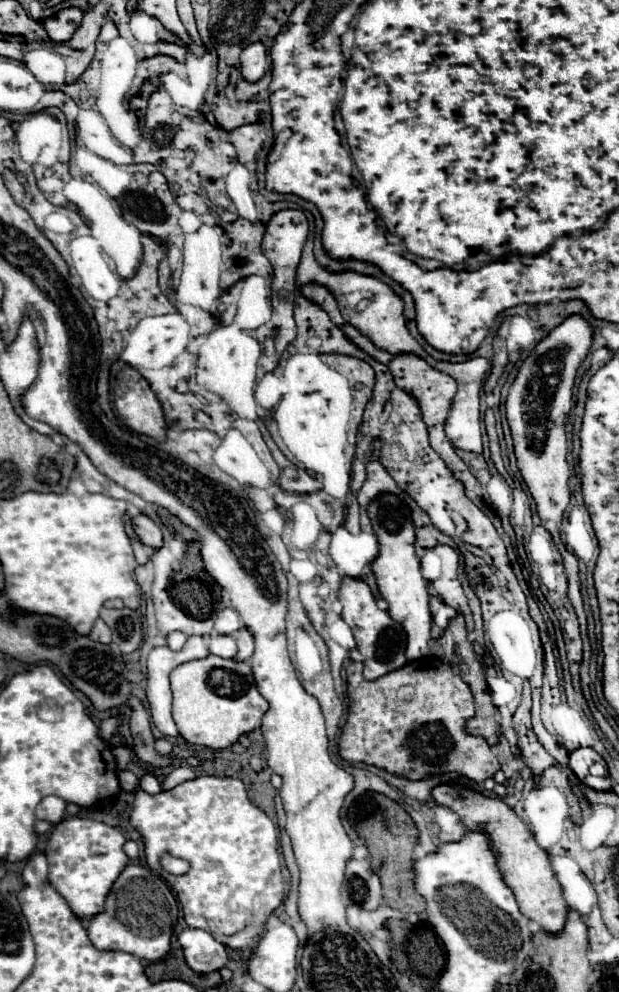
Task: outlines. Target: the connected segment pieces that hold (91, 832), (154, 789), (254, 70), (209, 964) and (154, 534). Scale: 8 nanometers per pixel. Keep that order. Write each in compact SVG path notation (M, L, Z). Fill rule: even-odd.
M65 818L61 820L47 842L45 854L49 862L49 882L69 902L77 916L93 916L103 910L105 896L129 858L123 852L125 836L117 828L91 818Z
M145 774L139 781L139 788L145 790L145 792L149 792L149 794L157 794L161 790L161 782L153 774Z
M261 42L249 44L241 52L241 74L247 82L257 82L267 70L267 48Z
M185 928L179 934L179 944L191 970L199 974L221 970L227 962L227 948L219 944L207 930Z
M139 514L139 516L133 518L133 530L137 532L137 536L141 538L143 544L147 544L151 548L161 548L163 546L161 530L147 514Z

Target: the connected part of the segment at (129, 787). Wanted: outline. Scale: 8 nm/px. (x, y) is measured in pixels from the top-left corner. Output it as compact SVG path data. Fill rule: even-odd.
M121 770L119 780L121 780L123 790L127 790L127 792L133 792L137 788L137 776L133 772L129 772L129 770Z

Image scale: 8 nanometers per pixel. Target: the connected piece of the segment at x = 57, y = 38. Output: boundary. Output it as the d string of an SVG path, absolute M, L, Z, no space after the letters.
M71 6L71 8L63 8L55 16L43 20L43 26L53 42L65 42L73 36L81 18L83 18L83 12L77 6Z

